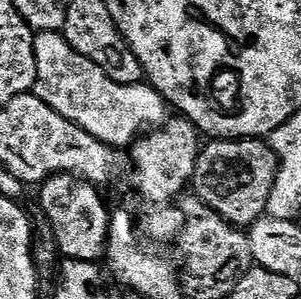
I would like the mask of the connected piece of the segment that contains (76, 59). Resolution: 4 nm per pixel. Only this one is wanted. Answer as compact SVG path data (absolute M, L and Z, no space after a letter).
M56 31L37 32L34 37L34 52L38 78L34 83L34 91L38 99L56 109L60 117L80 125L80 129L92 133L92 137L109 147L127 148L147 128L154 129L167 122L168 104L159 91L145 82L120 85L112 81L112 77L108 77L108 73L104 73L100 65L76 53L76 49L68 45L65 35Z

